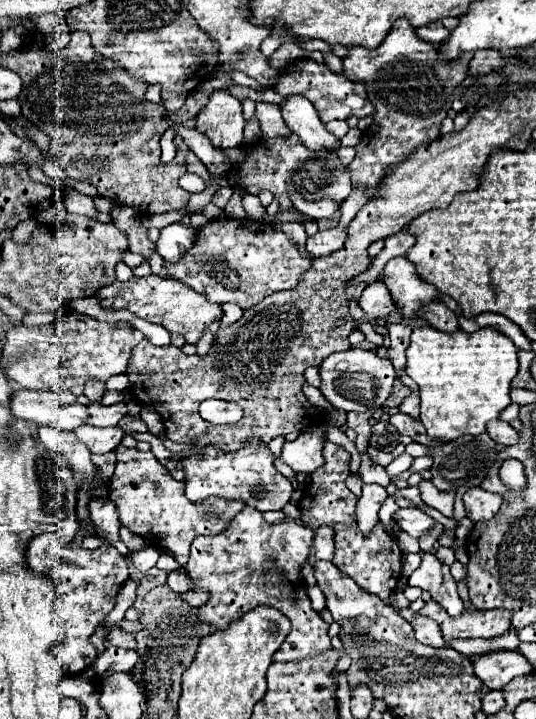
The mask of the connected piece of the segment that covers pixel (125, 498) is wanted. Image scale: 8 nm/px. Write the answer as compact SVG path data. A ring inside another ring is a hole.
M122 444L116 448L116 470L108 482L108 498L116 504L122 526L146 538L150 544L154 544L154 538L158 538L158 546L168 550L180 566L186 566L190 554L188 548L196 536L216 536L218 532L226 530L232 518L246 506L240 500L214 496L196 504L188 502L184 496L184 482L174 480L152 452L124 448Z

